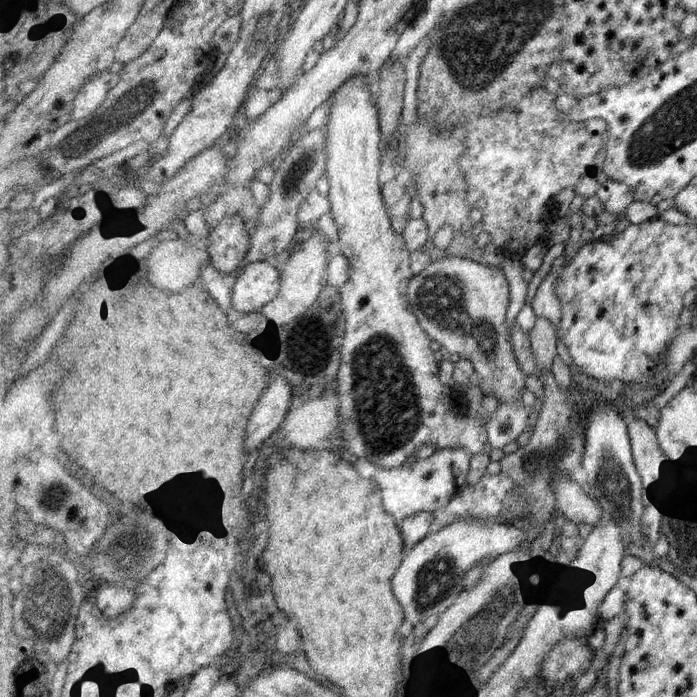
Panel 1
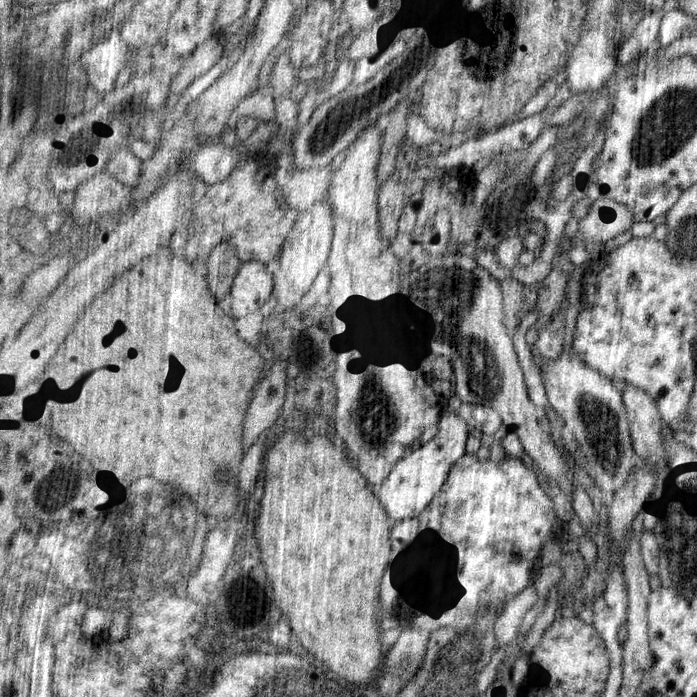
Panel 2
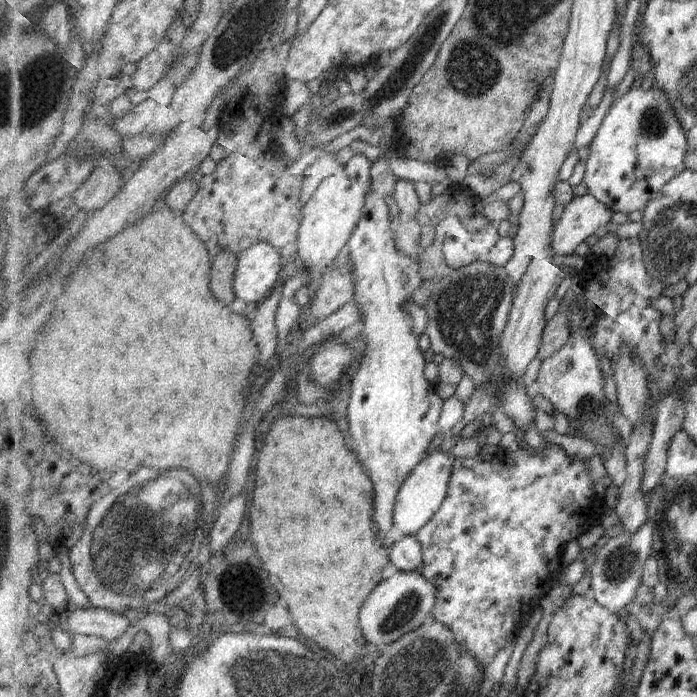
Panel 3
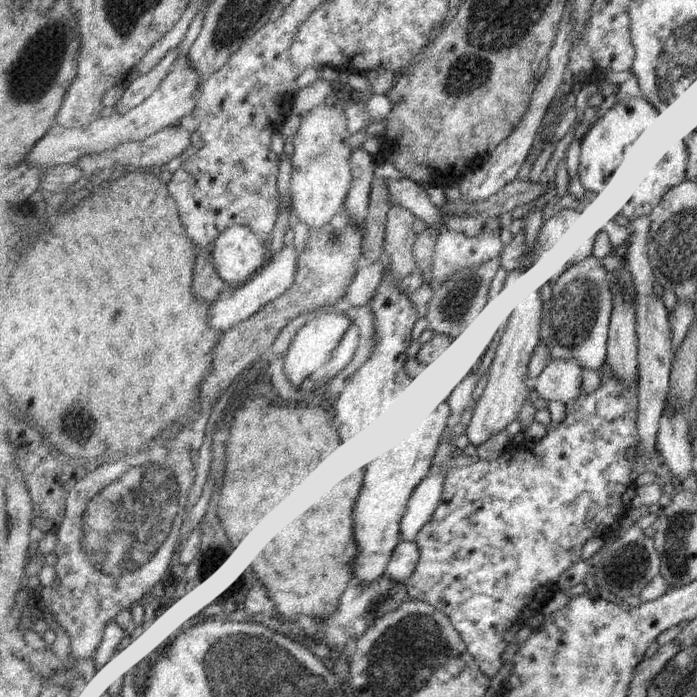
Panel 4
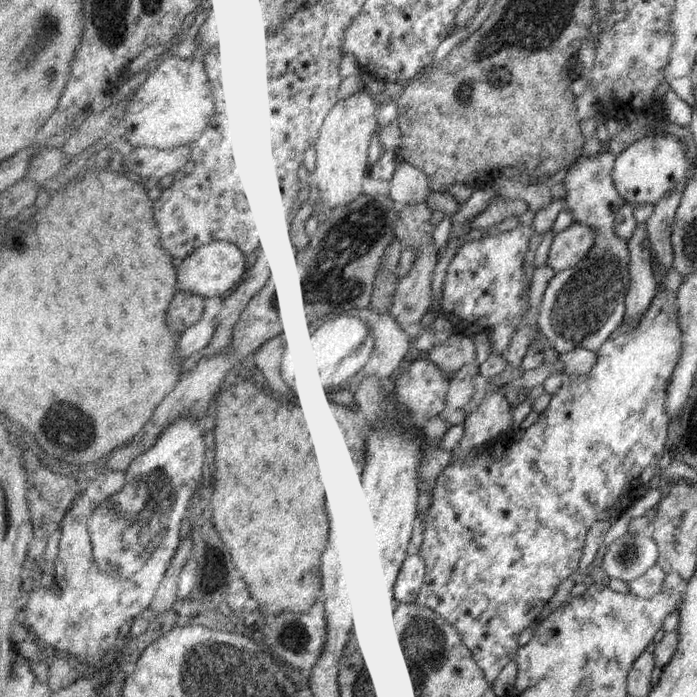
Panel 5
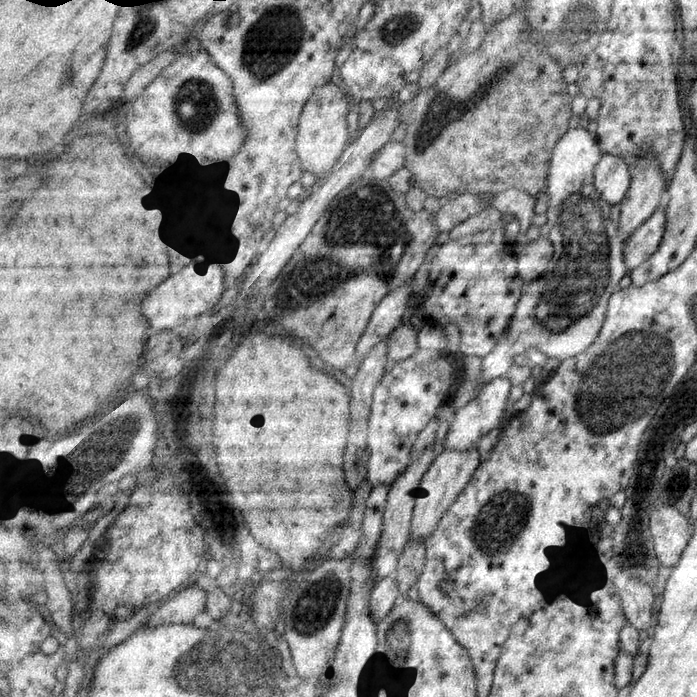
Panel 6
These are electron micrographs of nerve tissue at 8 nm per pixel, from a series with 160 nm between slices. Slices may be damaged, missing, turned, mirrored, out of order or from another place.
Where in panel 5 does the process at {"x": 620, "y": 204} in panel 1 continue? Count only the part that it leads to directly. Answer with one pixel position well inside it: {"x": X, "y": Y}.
{"x": 572, "y": 246}

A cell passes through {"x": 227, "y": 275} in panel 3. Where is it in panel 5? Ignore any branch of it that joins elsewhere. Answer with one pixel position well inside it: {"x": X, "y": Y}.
{"x": 188, "y": 311}

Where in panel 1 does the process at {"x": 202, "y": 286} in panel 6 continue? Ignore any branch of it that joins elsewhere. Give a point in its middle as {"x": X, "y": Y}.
{"x": 259, "y": 285}

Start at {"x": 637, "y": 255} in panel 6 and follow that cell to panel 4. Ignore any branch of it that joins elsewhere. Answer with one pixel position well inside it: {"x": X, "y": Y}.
{"x": 688, "y": 229}

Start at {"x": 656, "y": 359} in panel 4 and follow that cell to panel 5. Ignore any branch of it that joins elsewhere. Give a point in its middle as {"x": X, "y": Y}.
{"x": 659, "y": 227}

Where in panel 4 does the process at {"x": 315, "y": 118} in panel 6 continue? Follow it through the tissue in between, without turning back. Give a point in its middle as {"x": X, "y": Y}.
{"x": 323, "y": 172}

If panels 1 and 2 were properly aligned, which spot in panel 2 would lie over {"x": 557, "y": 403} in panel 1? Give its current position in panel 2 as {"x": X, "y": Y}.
{"x": 559, "y": 401}

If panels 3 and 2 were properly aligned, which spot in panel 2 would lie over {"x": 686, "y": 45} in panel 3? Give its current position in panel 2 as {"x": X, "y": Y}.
{"x": 694, "y": 54}

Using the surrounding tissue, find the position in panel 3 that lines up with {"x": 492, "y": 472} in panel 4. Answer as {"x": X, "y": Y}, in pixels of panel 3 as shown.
{"x": 482, "y": 468}

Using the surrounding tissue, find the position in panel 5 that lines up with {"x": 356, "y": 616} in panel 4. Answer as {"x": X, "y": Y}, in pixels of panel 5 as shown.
{"x": 339, "y": 628}

